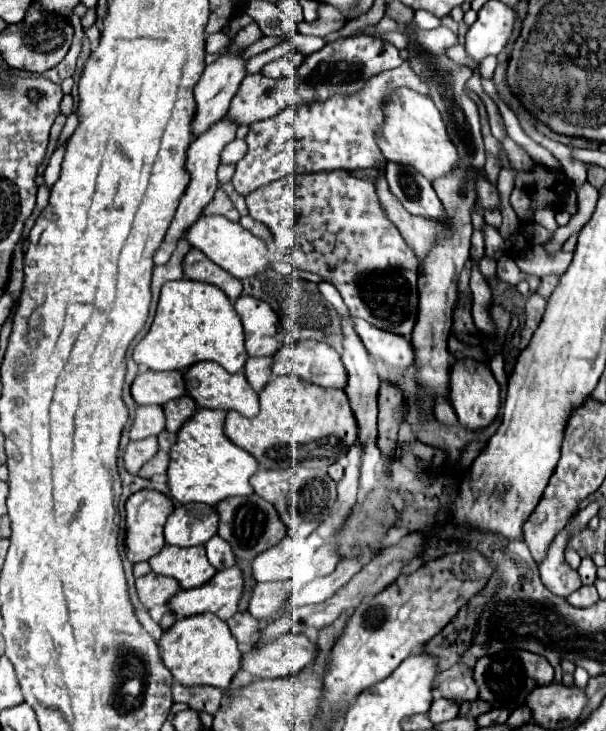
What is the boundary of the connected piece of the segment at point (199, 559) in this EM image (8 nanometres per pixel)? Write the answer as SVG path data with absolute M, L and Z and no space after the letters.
M165 546L157 556L149 560L149 566L155 574L175 578L183 590L203 586L215 574L215 568L209 564L203 546Z

